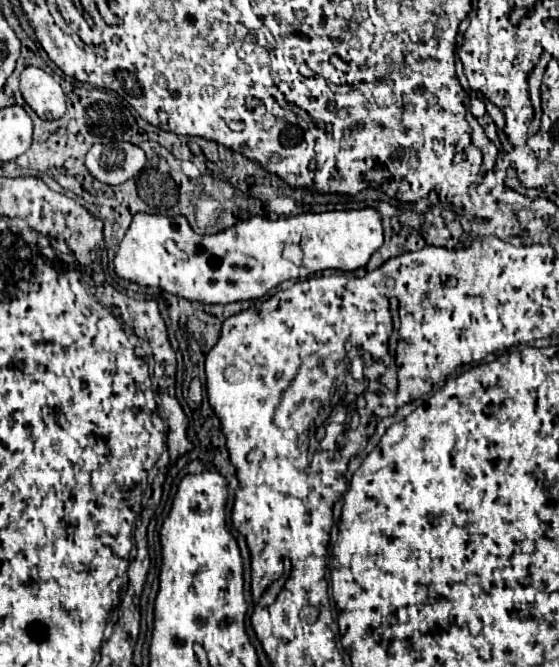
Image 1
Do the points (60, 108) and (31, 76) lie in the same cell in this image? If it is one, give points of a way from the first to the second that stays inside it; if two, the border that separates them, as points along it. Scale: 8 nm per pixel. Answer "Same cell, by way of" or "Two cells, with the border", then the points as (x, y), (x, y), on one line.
Same cell, by way of (53, 87)

